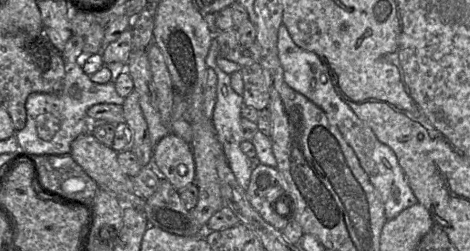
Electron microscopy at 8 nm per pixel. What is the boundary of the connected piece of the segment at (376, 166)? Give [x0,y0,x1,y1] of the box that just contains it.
[277,24,418,220]

